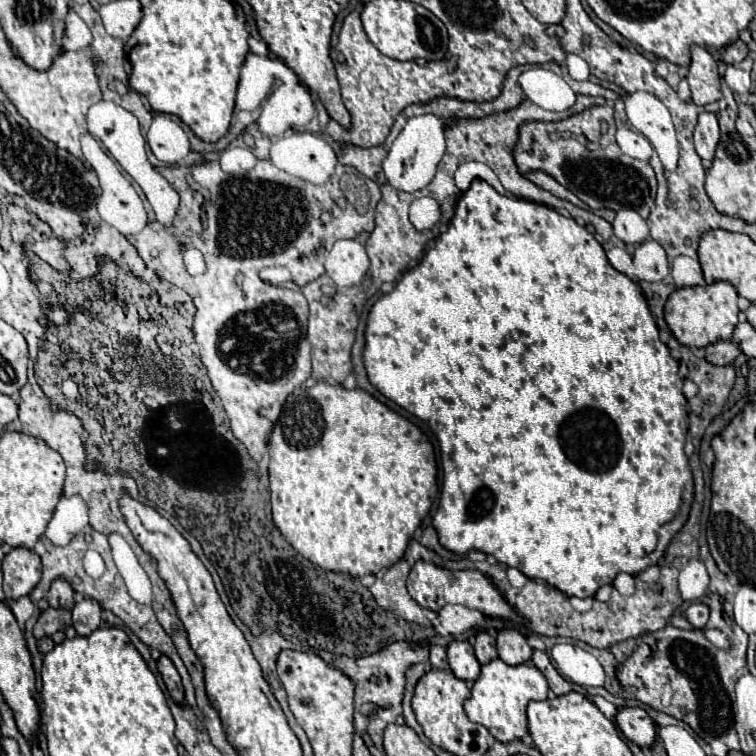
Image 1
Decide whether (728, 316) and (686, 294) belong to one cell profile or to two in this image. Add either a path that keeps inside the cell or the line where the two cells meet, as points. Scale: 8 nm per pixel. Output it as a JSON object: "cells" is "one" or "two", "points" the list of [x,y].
{"cells":"one","points":[[728,314],[721,313]]}

